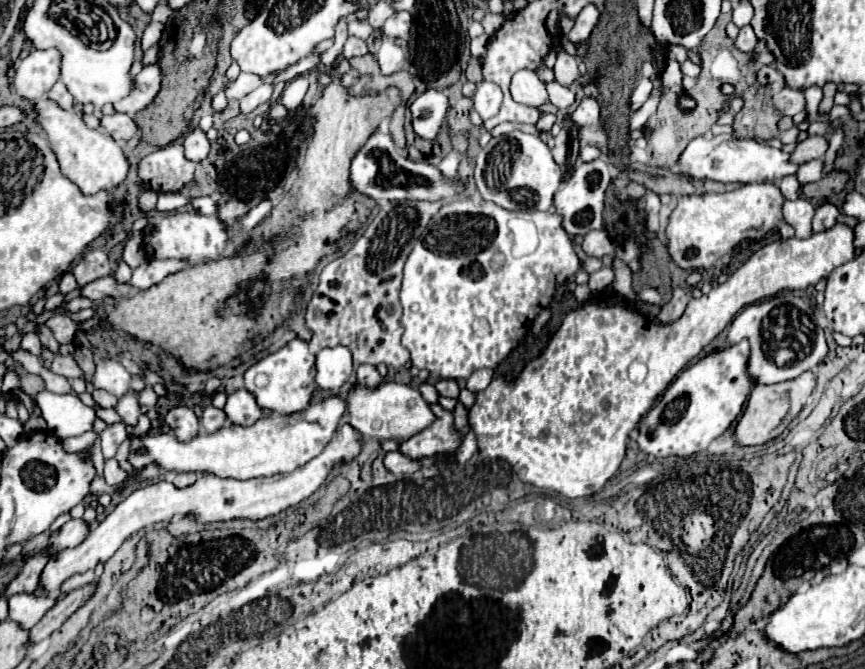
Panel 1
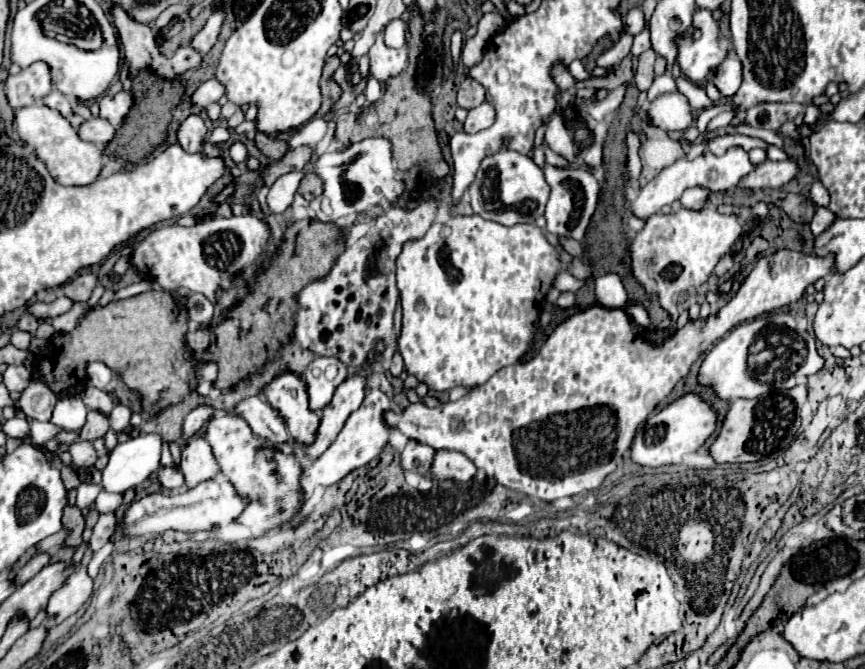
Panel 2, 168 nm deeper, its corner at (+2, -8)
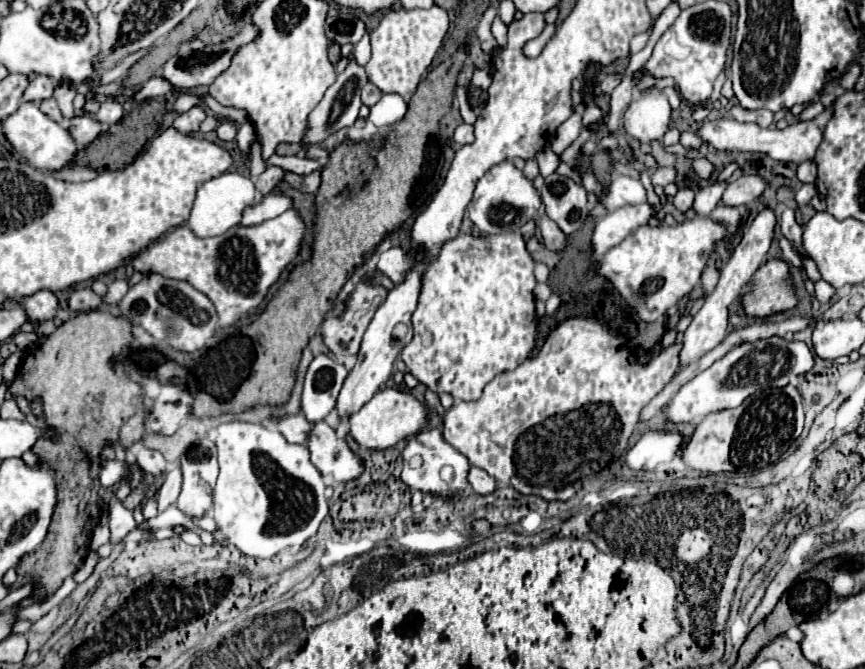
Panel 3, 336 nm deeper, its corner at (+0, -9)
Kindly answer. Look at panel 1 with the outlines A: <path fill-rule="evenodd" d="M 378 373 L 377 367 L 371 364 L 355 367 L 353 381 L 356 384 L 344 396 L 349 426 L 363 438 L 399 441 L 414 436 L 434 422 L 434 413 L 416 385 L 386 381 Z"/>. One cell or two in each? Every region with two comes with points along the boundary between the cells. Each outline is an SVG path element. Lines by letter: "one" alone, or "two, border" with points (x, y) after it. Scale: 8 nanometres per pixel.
A: two, border (384, 380), (374, 386), (356, 383)

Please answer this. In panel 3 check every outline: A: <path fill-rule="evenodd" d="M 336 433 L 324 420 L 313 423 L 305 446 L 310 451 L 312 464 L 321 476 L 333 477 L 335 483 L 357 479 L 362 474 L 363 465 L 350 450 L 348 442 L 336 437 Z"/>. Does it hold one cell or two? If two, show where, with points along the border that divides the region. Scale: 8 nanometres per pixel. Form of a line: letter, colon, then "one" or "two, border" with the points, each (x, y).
A: one

